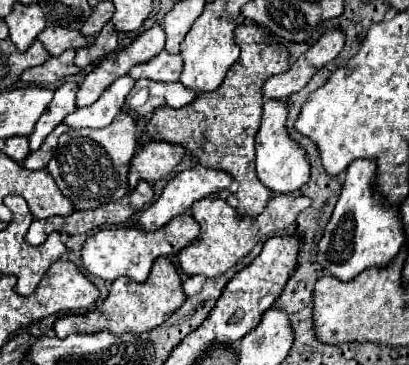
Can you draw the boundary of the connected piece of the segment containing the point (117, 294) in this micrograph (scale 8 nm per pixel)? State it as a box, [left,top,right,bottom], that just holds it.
[54,258,186,338]

